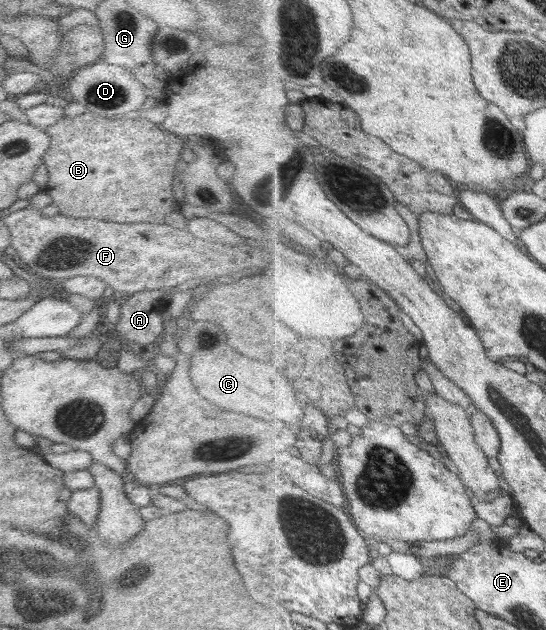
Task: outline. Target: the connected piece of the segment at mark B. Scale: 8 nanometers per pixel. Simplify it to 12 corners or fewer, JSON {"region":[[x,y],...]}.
{"region":[[88,111],[46,126],[57,214],[162,224],[178,136]]}

